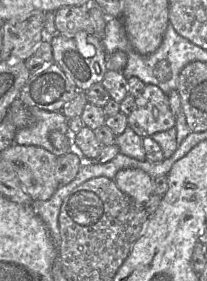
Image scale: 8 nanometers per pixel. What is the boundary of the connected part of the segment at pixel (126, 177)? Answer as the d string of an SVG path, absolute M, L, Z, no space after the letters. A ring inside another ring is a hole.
M138 168L118 171L114 182L124 194L138 203L145 203L154 191L154 179Z

